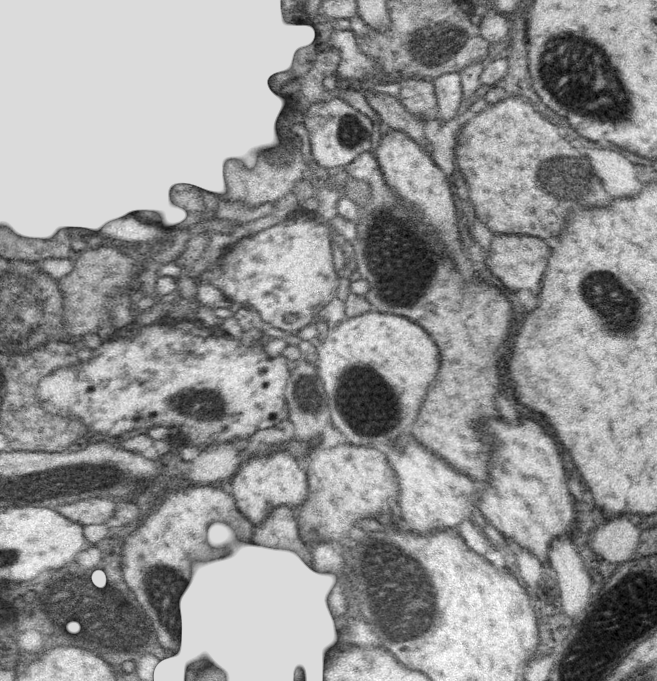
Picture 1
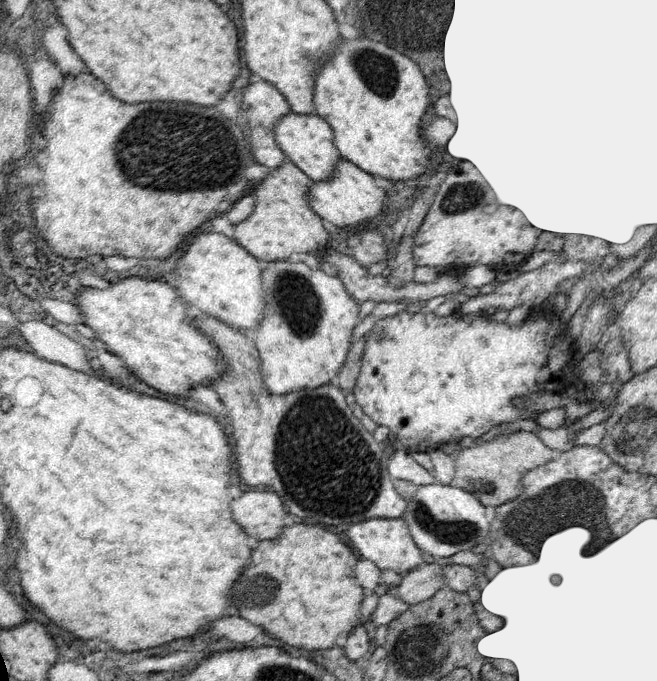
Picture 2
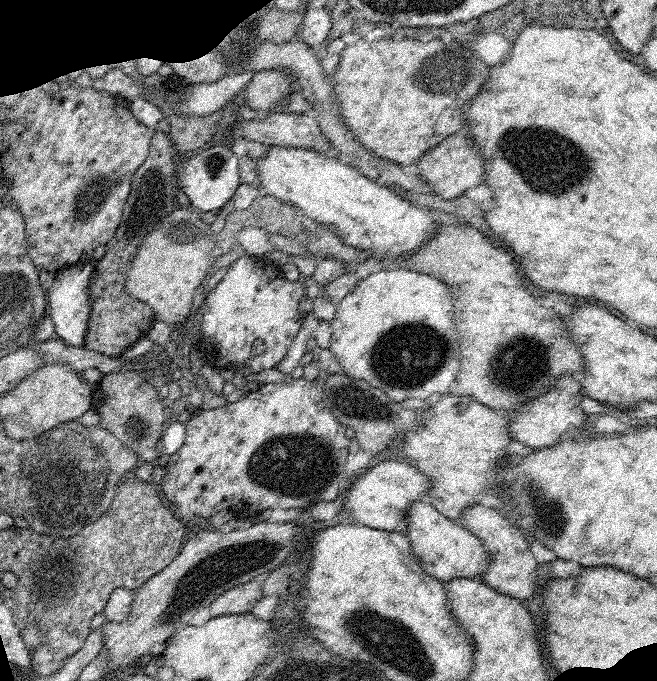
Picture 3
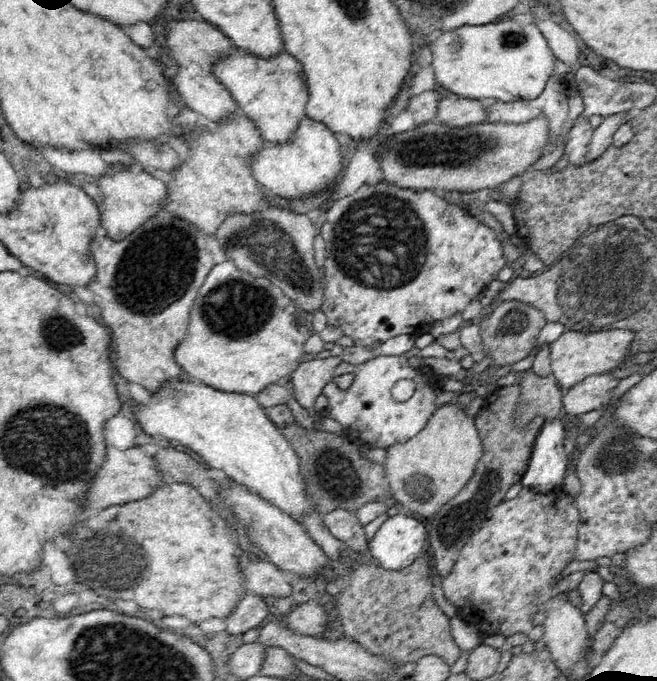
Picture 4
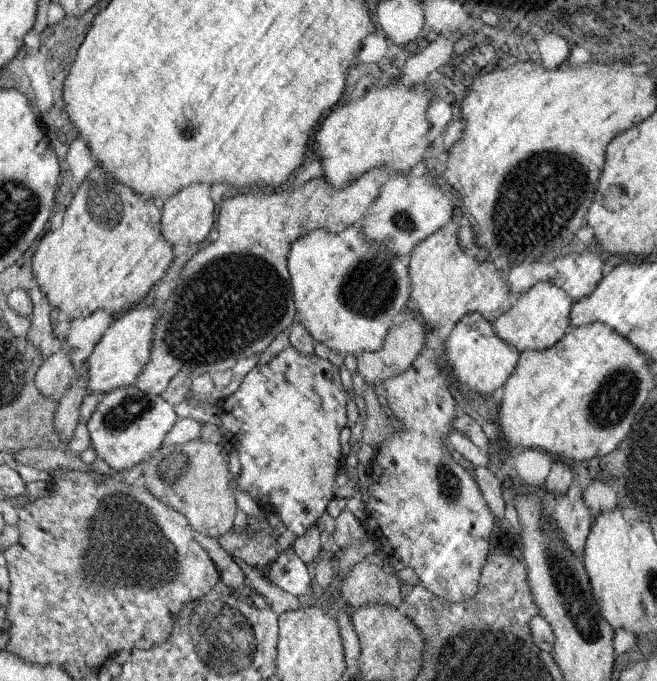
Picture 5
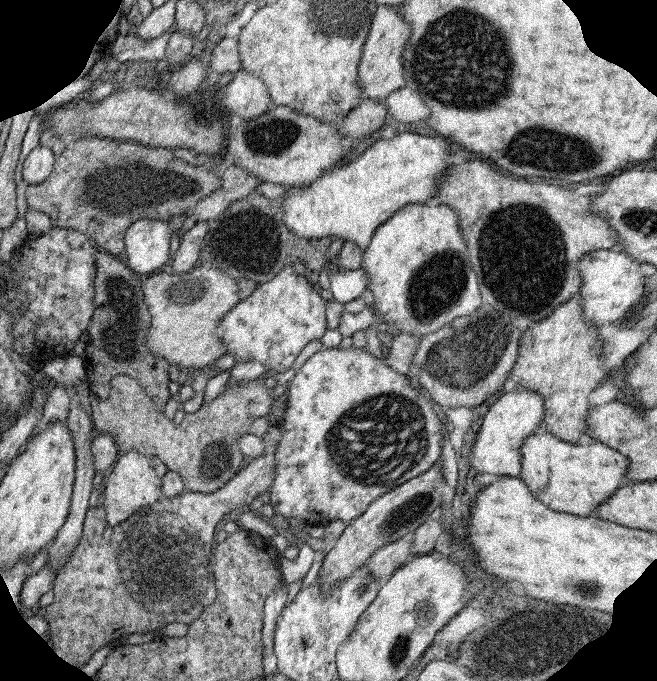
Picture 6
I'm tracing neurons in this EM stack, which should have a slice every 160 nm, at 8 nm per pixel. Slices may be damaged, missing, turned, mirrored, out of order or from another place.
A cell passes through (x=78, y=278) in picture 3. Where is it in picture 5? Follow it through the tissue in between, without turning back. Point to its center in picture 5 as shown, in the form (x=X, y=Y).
(x=287, y=572)

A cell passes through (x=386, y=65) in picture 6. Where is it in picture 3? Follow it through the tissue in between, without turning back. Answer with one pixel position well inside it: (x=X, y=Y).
(x=452, y=167)

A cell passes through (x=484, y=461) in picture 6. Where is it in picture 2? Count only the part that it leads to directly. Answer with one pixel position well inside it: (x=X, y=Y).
(x=352, y=195)

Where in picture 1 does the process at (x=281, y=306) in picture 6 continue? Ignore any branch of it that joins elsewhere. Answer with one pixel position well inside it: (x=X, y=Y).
(x=288, y=274)

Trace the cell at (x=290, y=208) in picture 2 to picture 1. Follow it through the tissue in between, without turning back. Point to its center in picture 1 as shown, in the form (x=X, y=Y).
(x=349, y=482)

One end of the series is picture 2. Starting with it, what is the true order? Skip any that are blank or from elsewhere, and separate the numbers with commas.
2, 5, 1, 3, 4, 6

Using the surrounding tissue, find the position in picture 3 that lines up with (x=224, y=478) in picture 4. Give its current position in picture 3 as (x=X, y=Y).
(x=385, y=182)

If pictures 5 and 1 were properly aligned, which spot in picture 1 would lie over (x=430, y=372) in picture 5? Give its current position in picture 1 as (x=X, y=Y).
(x=262, y=413)

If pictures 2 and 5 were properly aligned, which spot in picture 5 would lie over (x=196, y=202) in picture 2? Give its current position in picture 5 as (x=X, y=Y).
(x=473, y=222)

